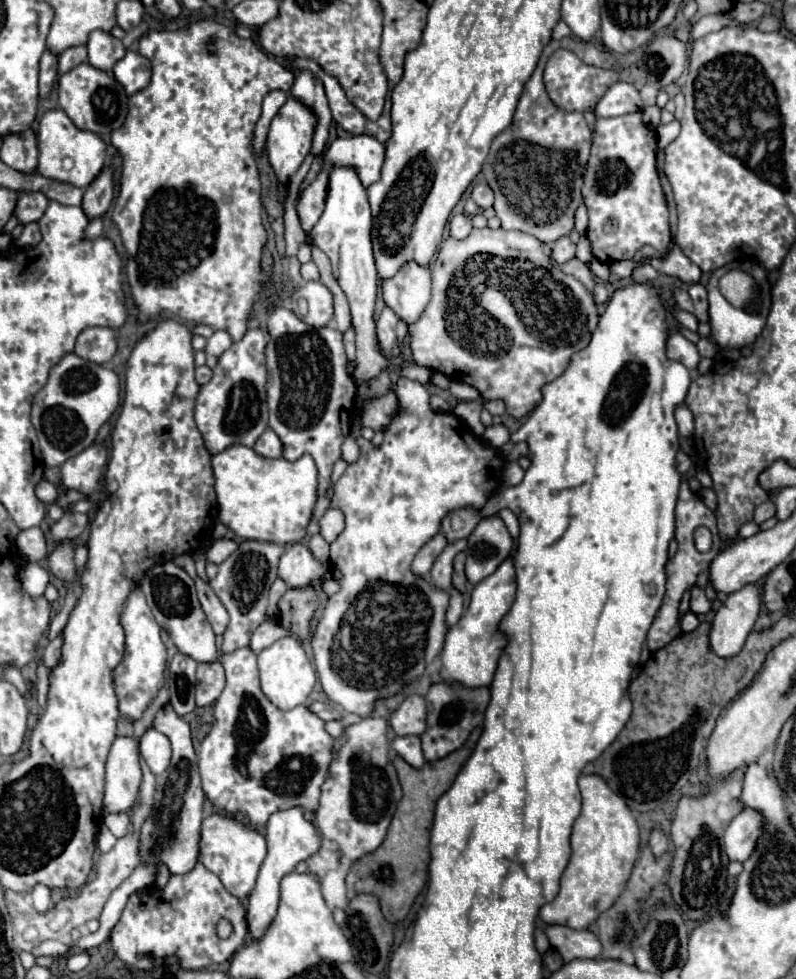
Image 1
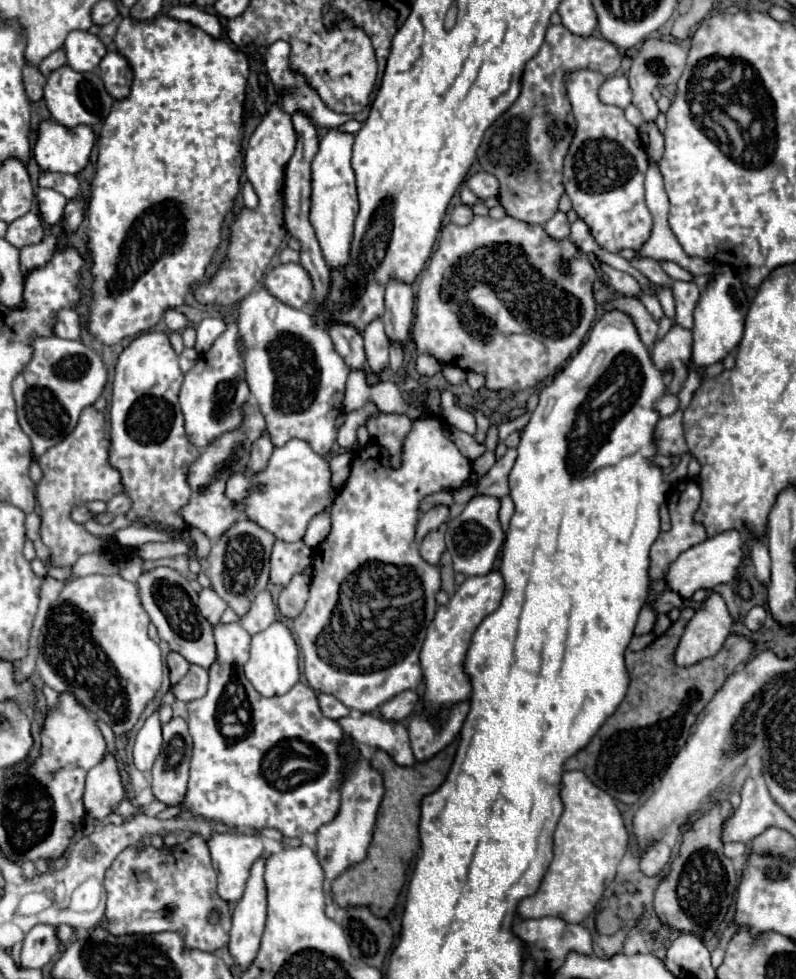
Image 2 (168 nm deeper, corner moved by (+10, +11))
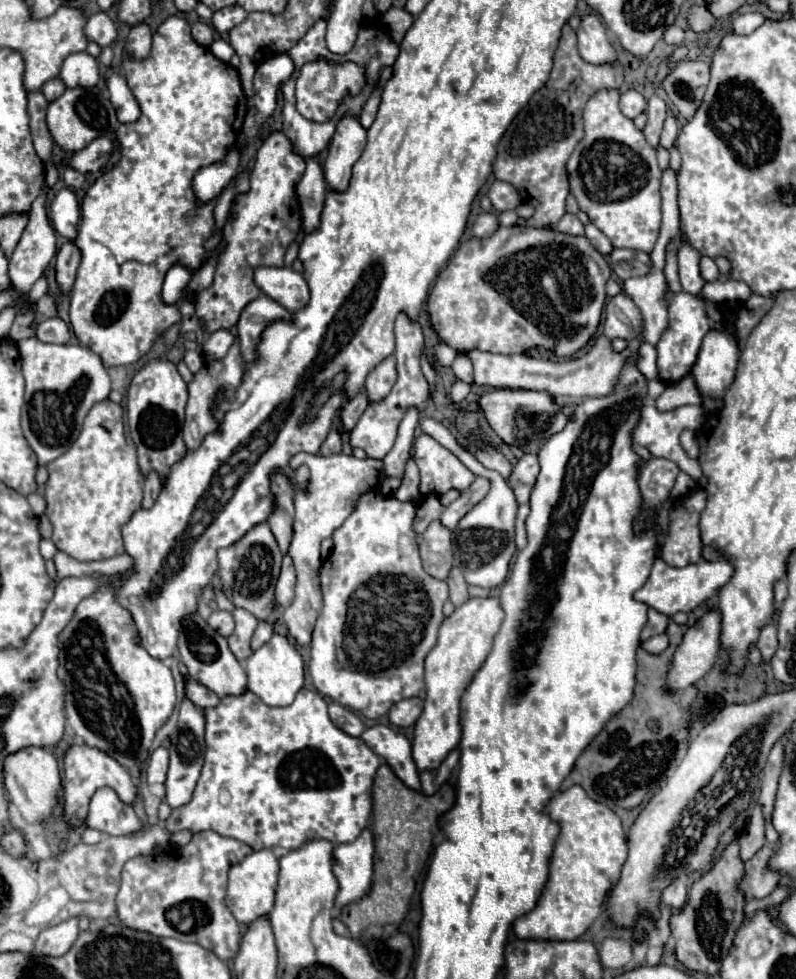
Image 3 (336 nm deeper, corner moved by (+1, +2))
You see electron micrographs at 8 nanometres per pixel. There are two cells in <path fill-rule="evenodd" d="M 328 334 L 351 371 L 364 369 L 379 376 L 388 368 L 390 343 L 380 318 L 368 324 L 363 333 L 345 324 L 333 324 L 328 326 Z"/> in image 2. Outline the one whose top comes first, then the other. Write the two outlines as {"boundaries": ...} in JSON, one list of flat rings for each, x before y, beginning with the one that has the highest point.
{"boundaries":[[[377,318,365,327,362,333,367,370,381,375,390,361,390,343,385,335,383,321]],[[333,324,328,326,328,334,348,369,367,370,362,333,345,324]]]}

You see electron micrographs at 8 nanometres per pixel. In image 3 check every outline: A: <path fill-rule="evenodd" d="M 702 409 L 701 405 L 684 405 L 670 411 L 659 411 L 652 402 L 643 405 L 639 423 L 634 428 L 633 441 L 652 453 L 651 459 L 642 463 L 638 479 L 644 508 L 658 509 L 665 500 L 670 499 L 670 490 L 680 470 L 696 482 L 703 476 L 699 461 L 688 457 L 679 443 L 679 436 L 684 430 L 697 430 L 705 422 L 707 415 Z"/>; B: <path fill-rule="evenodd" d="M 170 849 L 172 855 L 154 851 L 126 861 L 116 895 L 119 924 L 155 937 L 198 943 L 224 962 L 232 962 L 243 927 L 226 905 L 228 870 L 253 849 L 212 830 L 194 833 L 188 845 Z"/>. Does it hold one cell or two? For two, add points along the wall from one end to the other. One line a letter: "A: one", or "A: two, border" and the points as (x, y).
A: two, border (652, 456), (669, 458), (680, 469)
B: one

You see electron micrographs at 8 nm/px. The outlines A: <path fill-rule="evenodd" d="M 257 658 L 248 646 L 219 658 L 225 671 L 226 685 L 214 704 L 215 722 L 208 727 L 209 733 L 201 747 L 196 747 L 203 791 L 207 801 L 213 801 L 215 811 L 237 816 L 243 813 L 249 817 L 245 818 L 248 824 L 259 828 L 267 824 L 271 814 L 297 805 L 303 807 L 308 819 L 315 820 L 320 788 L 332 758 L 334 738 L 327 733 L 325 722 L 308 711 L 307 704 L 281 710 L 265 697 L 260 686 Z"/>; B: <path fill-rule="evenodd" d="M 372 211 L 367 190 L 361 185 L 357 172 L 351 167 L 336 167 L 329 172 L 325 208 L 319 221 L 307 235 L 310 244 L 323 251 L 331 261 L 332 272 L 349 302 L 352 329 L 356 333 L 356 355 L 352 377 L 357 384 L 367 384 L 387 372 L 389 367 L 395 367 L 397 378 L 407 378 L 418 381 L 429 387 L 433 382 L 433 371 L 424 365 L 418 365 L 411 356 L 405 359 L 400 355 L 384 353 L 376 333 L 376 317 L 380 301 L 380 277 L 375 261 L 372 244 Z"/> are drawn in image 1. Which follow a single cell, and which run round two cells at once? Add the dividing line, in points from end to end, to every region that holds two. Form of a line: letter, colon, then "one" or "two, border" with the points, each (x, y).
A: one
B: one

